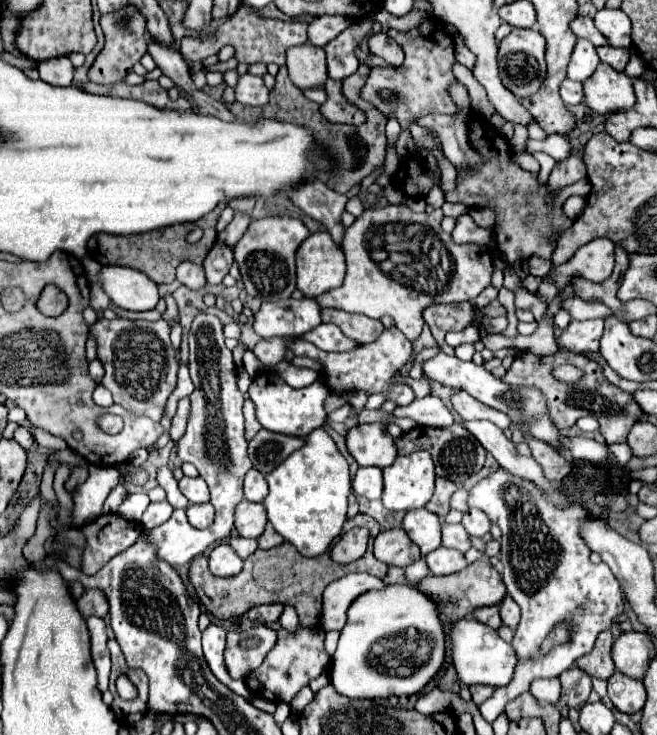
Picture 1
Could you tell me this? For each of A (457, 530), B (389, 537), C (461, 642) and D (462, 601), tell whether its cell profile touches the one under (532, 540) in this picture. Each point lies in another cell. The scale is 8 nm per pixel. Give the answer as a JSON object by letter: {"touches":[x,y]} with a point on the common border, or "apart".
{"A":"apart","B":"apart","C":{"touches":[514,669]},"D":{"touches":[504,584]}}

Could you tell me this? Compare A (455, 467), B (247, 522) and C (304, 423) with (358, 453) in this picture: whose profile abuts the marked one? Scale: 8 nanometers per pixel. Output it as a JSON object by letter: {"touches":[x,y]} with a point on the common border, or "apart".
{"A":{"touches":[396,447]},"B":"apart","C":"apart"}

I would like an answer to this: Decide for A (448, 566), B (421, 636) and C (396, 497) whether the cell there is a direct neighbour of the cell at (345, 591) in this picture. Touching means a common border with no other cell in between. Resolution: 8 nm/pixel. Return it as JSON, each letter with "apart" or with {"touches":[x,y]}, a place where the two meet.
{"A":"apart","B":{"touches":[353,602]},"C":"apart"}

